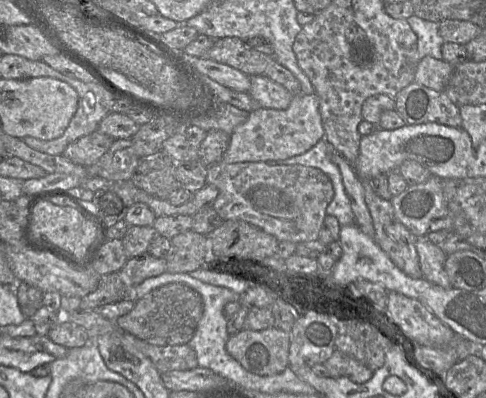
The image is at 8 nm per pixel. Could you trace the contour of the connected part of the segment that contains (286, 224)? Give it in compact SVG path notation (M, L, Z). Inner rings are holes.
M216 162L207 169L206 183L214 185L219 194L212 207L223 221L243 220L281 241L293 243L318 240L326 216L326 208L333 199L334 189L330 178L320 169L299 164L270 166L266 162Z

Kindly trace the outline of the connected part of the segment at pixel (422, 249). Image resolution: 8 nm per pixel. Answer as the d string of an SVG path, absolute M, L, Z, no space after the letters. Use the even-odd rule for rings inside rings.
M426 236L416 237L415 246L423 277L443 288L452 287L445 270L447 254L440 246L433 244Z

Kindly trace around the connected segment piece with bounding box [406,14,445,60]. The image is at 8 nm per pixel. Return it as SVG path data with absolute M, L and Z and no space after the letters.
M414 14L406 20L417 35L419 60L425 56L442 59L442 45L445 41L439 33L440 22L425 20Z

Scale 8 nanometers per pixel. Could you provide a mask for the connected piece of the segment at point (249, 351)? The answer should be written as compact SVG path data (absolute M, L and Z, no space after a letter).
M277 328L242 329L229 336L227 352L247 371L259 376L278 374L289 366L290 332Z

